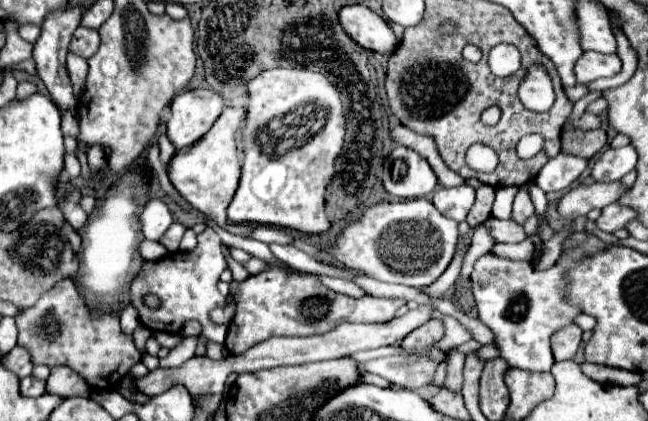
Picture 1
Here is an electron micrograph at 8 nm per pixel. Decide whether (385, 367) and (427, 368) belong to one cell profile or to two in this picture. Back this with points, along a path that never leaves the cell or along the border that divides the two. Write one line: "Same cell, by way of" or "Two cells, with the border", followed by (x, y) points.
Same cell, by way of (406, 369)

